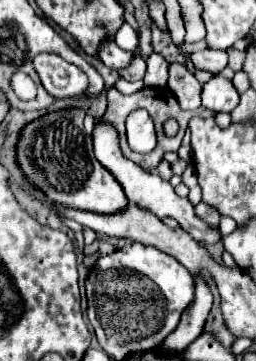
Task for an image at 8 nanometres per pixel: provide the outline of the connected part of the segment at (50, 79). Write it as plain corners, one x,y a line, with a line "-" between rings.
39,53
33,59
33,67
45,87
45,91
55,99
73,98
83,95
87,91
87,75
67,63
55,53

